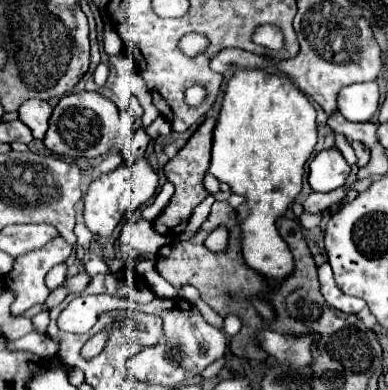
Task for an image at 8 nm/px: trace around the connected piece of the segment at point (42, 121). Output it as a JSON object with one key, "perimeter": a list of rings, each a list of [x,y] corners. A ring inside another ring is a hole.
{"perimeter":[[[29,99],[19,109],[19,119],[33,131],[35,139],[43,139],[49,129],[51,105],[41,99]]]}

